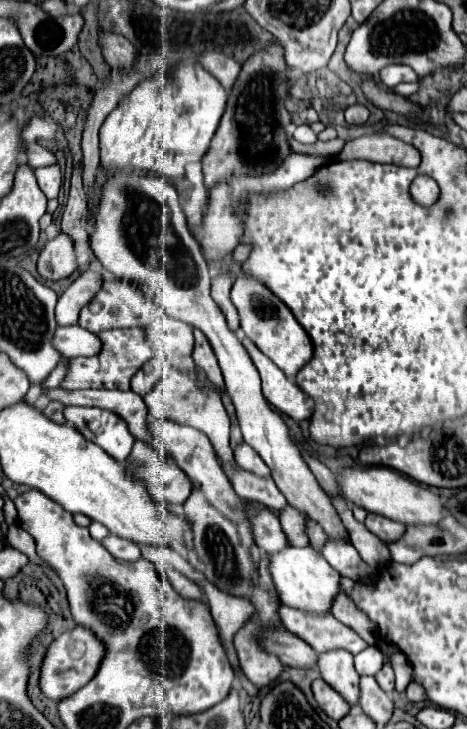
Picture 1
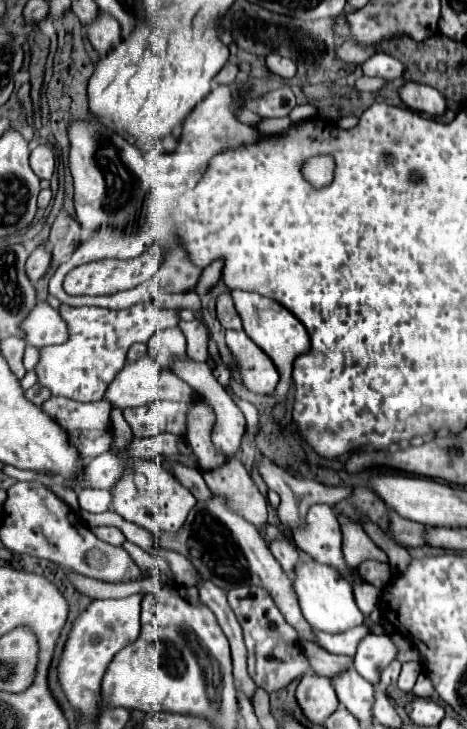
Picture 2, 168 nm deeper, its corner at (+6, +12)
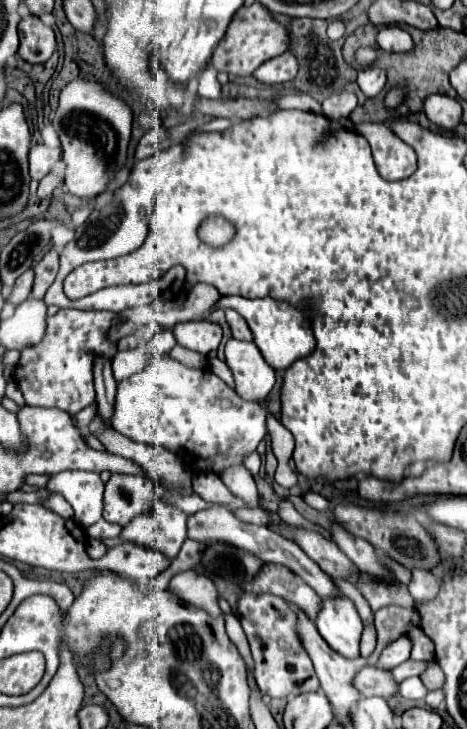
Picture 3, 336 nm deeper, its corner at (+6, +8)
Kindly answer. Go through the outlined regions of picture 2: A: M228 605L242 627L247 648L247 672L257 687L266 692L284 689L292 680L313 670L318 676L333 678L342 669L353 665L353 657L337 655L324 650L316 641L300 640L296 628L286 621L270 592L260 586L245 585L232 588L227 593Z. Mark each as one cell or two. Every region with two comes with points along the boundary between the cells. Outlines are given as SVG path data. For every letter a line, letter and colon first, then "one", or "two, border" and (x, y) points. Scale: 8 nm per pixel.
A: two, border (300, 640), (299, 643), (303, 655), (312, 669)

